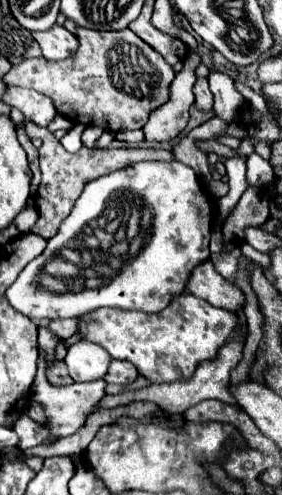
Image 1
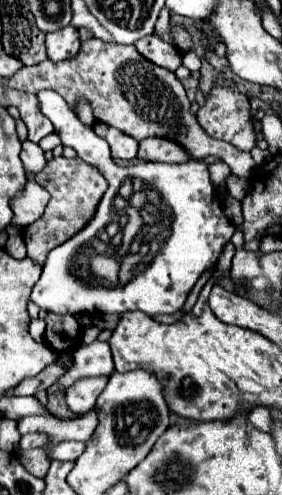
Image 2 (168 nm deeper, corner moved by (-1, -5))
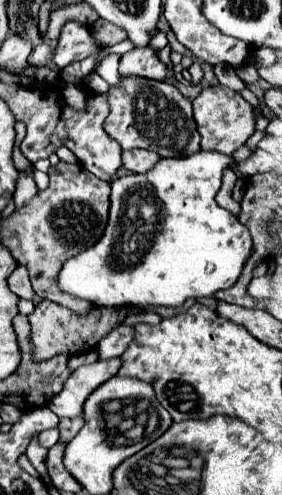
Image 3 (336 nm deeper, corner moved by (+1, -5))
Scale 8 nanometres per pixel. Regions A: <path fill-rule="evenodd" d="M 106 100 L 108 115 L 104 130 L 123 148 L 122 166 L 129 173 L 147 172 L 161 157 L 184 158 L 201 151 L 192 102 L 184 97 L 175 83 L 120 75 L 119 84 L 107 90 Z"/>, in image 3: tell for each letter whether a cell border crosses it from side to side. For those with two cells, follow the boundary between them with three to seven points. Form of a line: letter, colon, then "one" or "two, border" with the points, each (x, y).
A: two, border (124, 150), (146, 148), (154, 151), (160, 157)

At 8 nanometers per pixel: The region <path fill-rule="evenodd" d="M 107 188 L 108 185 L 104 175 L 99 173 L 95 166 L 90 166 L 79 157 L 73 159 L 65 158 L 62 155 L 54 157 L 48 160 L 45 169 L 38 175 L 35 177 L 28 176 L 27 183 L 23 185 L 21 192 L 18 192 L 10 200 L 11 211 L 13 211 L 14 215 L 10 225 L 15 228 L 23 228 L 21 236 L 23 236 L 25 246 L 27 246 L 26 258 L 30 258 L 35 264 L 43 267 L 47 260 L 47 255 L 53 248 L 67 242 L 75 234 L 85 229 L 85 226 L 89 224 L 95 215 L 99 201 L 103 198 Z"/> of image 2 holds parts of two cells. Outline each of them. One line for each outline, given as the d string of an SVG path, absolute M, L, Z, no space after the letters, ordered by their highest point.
M62 155L48 160L45 169L38 173L35 179L48 190L51 199L41 218L29 226L25 226L21 230L21 236L23 236L25 246L27 246L26 258L30 258L35 264L43 267L47 255L53 248L67 242L89 224L108 185L104 175L99 173L95 166L90 166L79 157L68 159Z
M28 176L27 183L23 185L21 192L18 192L10 200L13 218L10 225L15 228L25 228L38 218L41 218L49 203L51 196L42 183L38 183L35 177Z

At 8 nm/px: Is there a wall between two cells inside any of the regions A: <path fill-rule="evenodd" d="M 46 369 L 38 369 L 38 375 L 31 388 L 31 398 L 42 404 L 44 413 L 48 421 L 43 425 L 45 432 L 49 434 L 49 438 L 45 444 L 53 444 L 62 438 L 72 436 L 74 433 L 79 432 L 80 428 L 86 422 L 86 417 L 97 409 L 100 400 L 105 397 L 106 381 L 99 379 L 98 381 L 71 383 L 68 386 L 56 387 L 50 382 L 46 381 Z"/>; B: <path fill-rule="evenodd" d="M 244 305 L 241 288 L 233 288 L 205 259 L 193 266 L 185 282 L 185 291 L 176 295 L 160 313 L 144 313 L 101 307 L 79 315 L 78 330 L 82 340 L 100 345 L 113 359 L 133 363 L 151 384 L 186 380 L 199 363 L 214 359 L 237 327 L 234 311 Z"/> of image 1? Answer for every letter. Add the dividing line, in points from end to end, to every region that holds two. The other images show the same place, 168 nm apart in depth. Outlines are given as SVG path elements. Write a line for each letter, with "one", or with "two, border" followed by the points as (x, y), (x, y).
A: one
B: two, border (185, 290), (187, 289), (209, 303), (233, 312)

